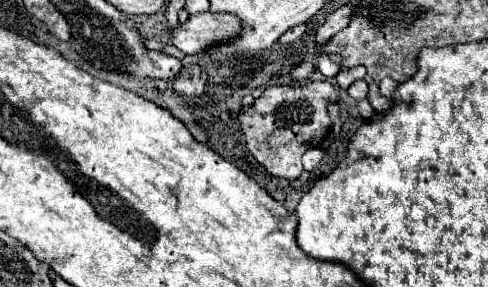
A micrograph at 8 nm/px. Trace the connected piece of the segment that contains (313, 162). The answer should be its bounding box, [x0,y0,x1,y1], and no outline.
[303,149,323,171]

